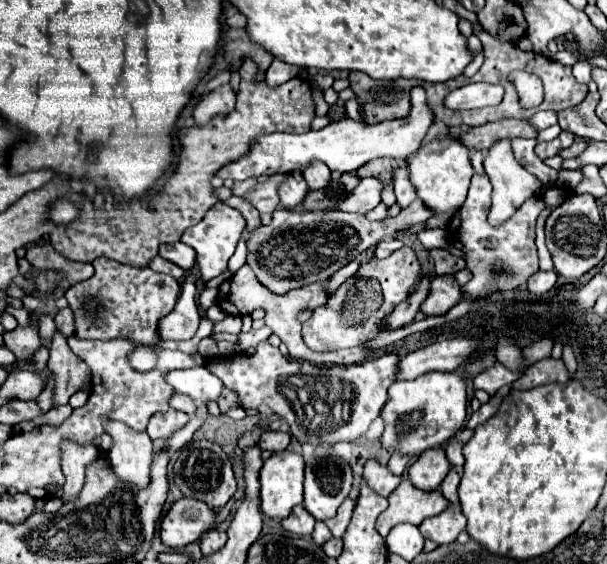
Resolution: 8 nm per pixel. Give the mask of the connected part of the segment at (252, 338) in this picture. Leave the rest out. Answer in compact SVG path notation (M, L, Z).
M264 326L259 330L251 329L249 332L241 332L239 336L238 346L240 349L246 350L250 347L256 347L262 340L266 340L272 334L270 328Z

